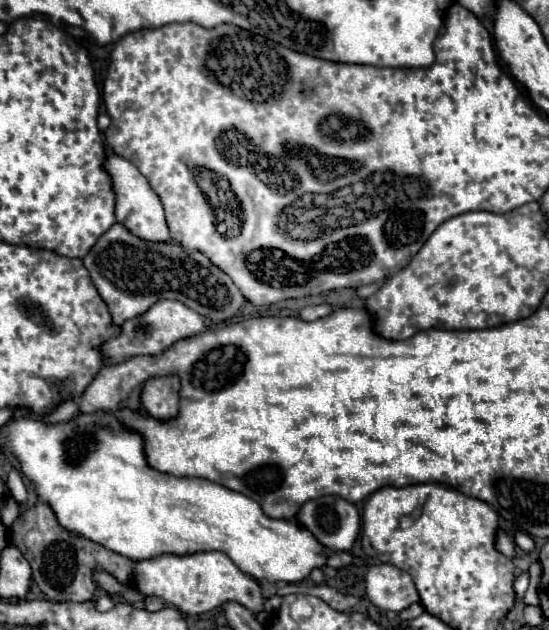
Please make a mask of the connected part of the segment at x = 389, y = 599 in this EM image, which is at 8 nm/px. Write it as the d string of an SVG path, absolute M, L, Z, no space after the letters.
M372 565L366 573L364 587L368 599L384 611L400 613L420 601L412 577L394 565Z

